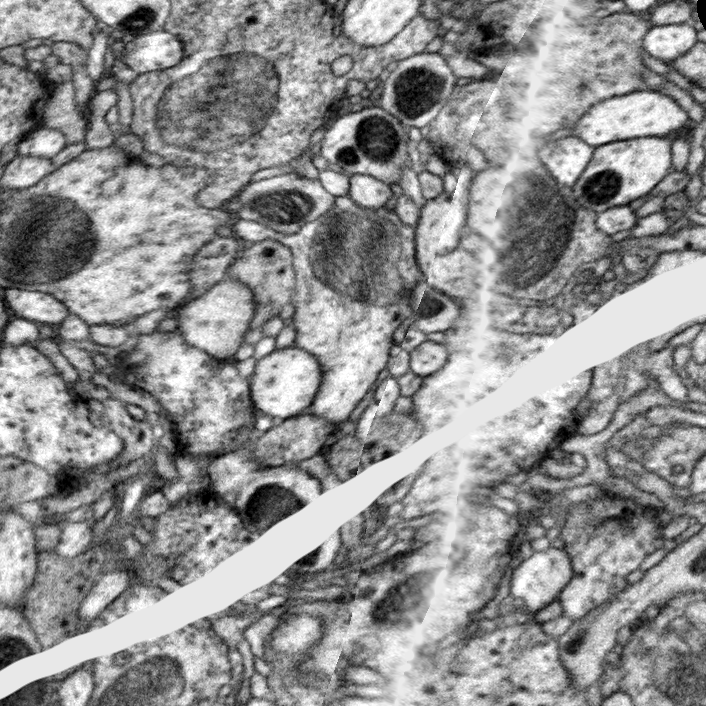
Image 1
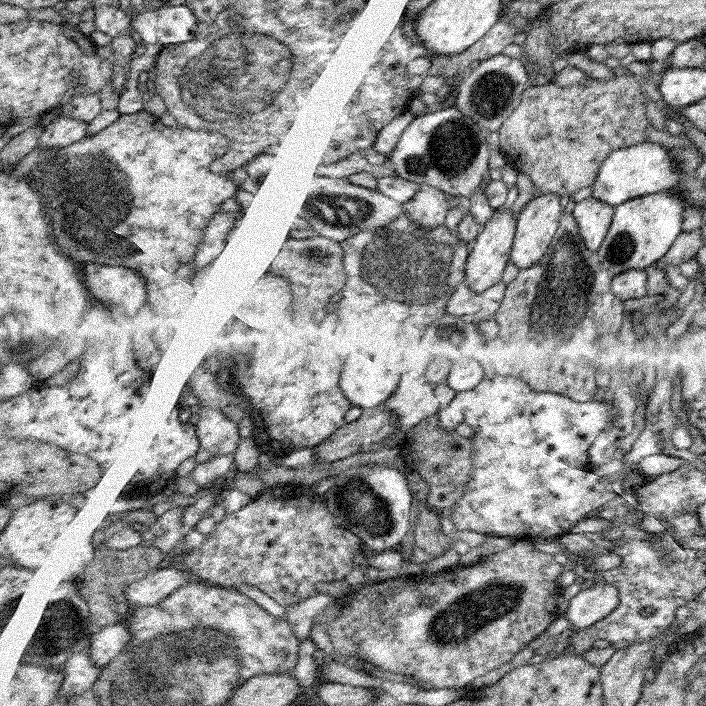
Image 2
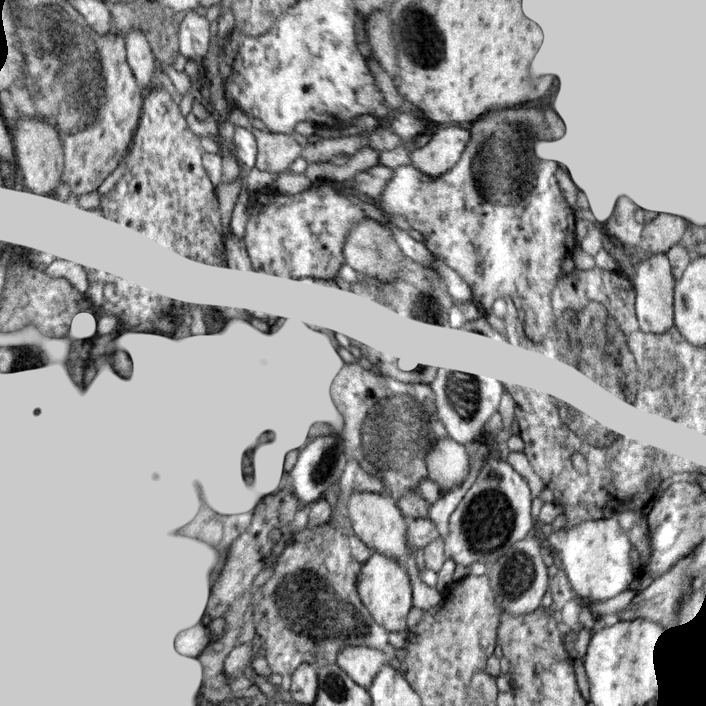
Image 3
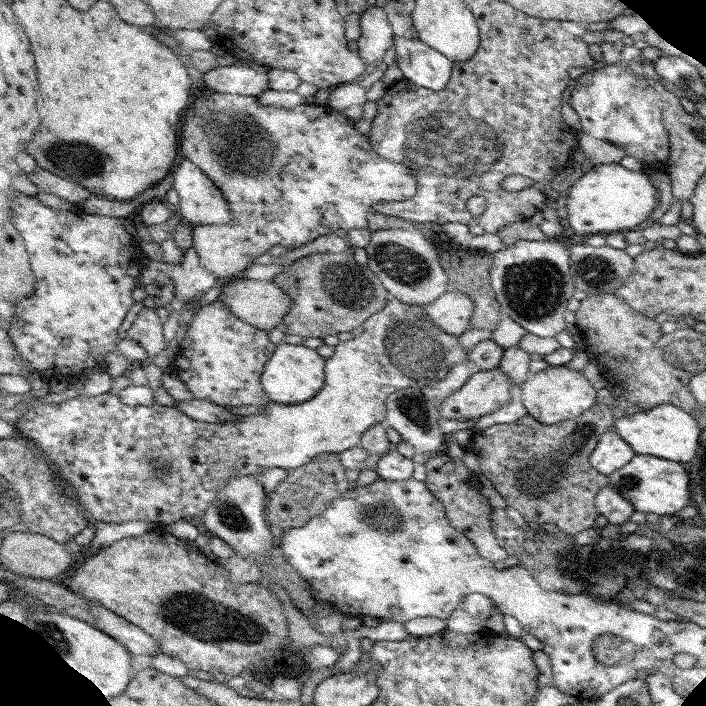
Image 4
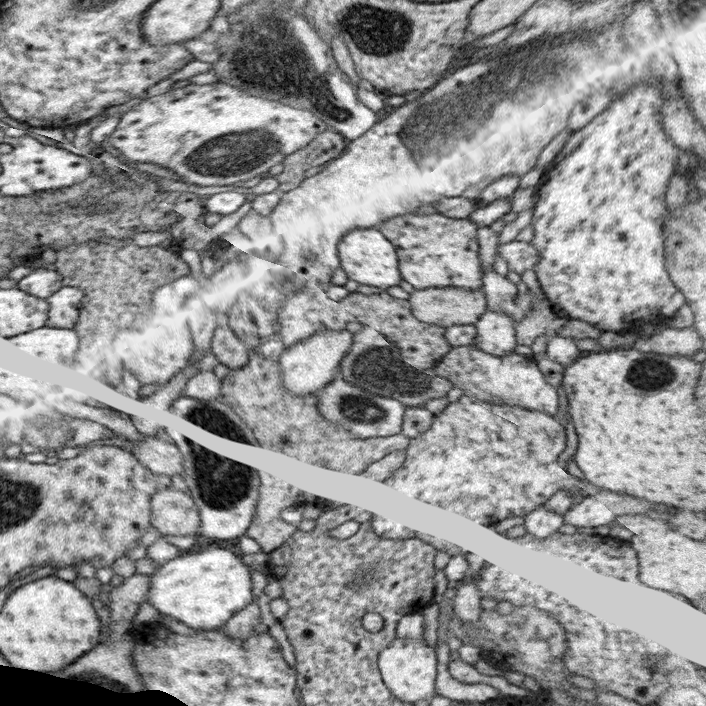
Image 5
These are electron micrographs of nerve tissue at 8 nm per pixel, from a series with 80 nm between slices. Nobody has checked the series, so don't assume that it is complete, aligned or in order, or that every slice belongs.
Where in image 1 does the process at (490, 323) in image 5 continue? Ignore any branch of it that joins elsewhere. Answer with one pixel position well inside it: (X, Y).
(96, 236)

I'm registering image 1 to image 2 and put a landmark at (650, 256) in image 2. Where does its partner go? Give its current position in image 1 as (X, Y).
(636, 190)

